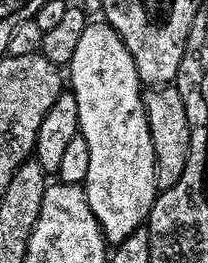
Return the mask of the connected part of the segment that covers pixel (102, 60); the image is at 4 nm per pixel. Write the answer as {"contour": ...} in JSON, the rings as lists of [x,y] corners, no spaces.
{"contour":[[[105,21],[98,22],[88,22],[78,38],[77,49],[69,64],[69,91],[77,101],[79,134],[85,137],[89,145],[89,173],[85,184],[89,209],[93,209],[93,217],[97,217],[103,238],[108,244],[116,245],[147,222],[157,194],[155,154],[153,141],[149,137],[149,121],[143,108],[144,88],[139,81],[137,65],[133,65],[133,57],[129,49],[125,49],[125,41],[121,41],[119,34]]]}

